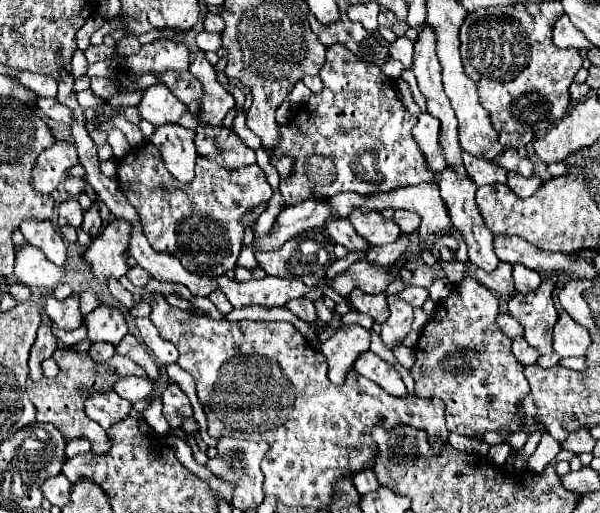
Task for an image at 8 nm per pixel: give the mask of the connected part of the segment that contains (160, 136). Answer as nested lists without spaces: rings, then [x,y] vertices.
[[[167,123],[161,127],[155,127],[155,133],[151,135],[151,143],[161,151],[163,161],[169,169],[169,173],[187,183],[195,177],[195,159],[197,151],[193,145],[193,131],[185,129],[175,123]]]

